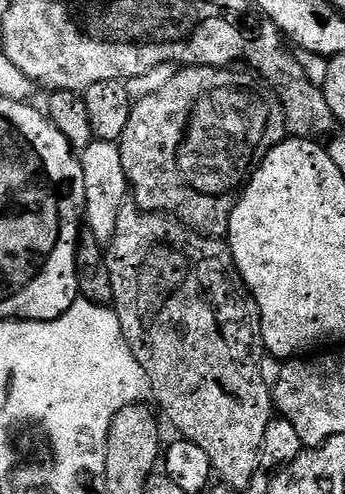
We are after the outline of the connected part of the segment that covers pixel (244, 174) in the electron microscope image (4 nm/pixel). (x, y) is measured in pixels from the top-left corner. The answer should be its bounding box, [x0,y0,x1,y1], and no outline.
[119,65,281,235]

